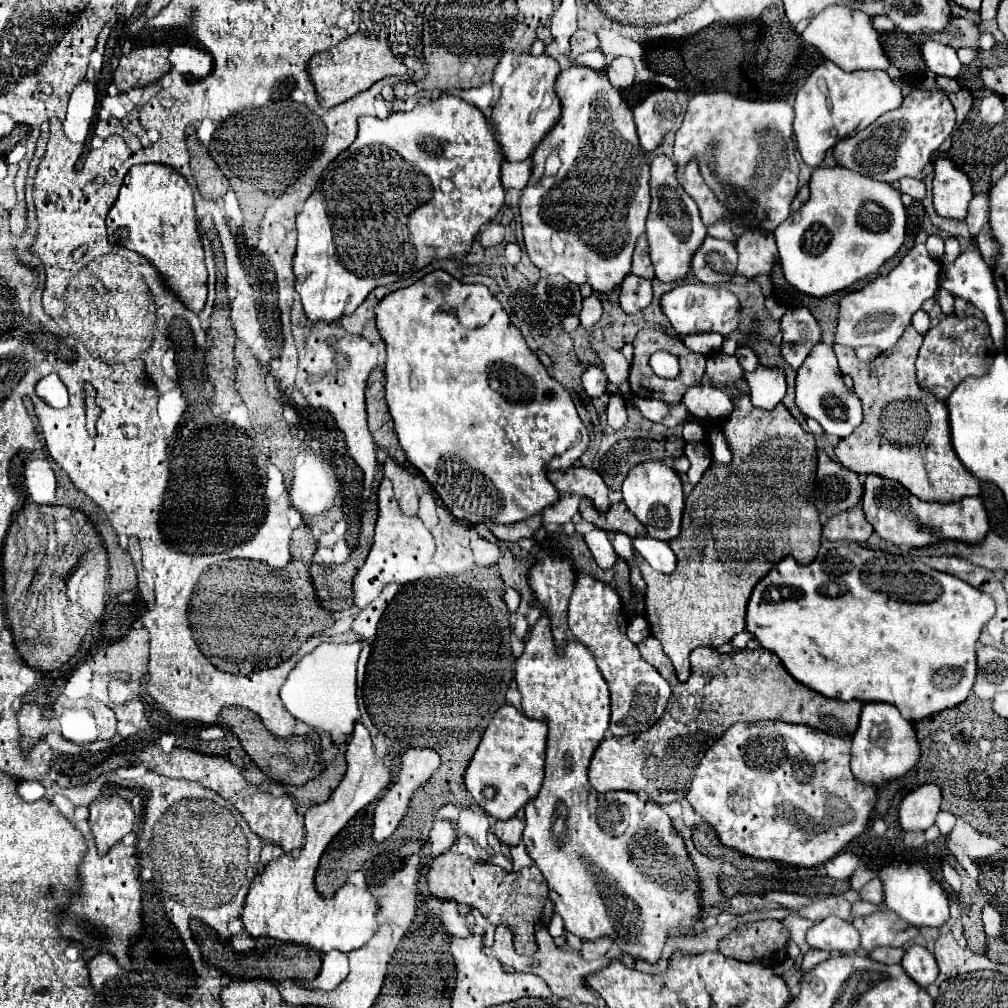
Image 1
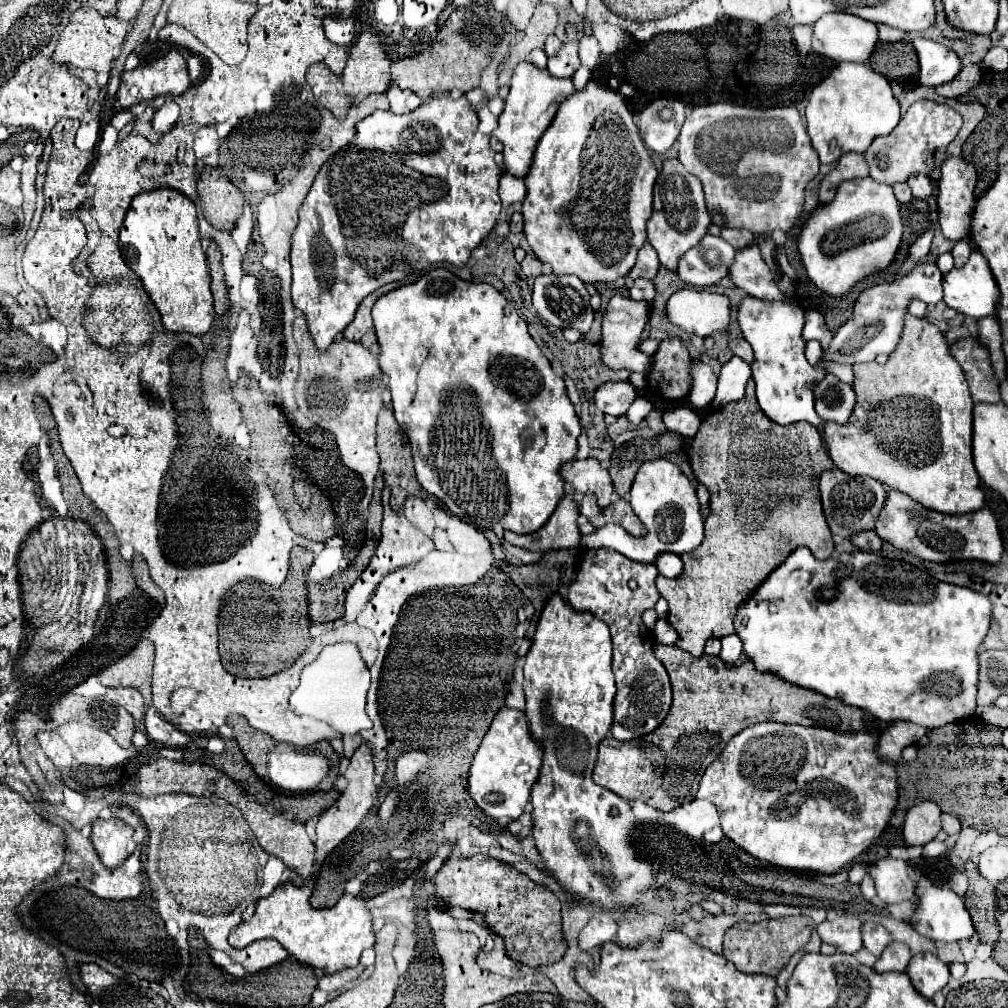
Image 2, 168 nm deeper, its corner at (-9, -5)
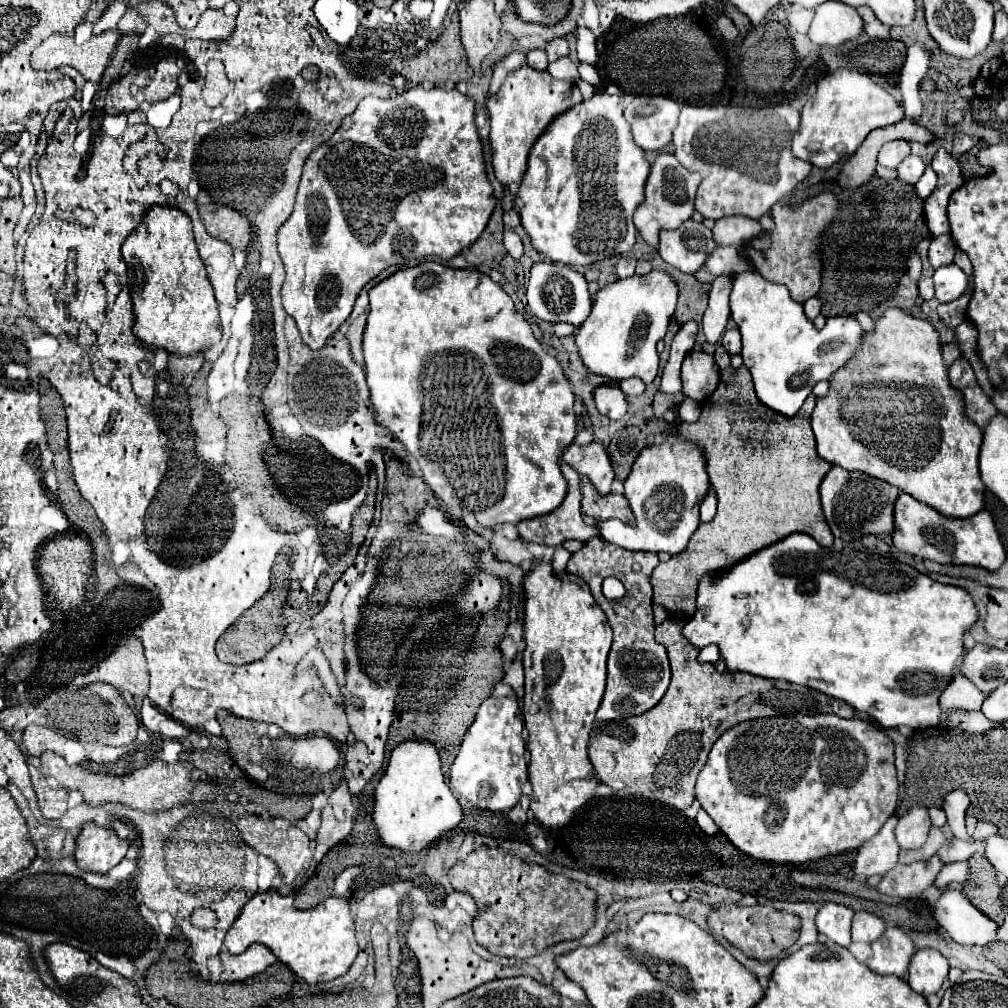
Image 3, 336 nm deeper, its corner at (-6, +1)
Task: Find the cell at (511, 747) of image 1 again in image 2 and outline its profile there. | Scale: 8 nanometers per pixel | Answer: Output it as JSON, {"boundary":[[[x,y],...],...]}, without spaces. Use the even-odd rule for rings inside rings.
{"boundary":[[[502,707],[474,753],[468,771],[468,791],[488,817],[516,819],[530,801],[530,789],[538,777],[540,763],[542,749],[532,741],[524,713]]]}

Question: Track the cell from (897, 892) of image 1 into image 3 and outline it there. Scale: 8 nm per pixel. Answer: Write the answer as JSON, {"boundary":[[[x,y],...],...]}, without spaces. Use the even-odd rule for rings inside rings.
{"boundary":[[[945,889],[939,897],[937,903],[931,905],[931,917],[937,921],[937,925],[955,941],[955,943],[961,943],[961,945],[987,945],[991,941],[995,941],[995,931],[997,931],[997,925],[987,919],[981,911],[977,911],[969,899],[965,899],[961,895],[961,891],[957,889]]]}

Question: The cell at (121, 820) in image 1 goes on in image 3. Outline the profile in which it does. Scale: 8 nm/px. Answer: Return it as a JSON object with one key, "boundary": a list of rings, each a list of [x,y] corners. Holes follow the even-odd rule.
{"boundary":[[[85,823],[77,837],[75,859],[81,869],[107,873],[125,857],[127,849],[129,841],[121,839],[111,827]]]}

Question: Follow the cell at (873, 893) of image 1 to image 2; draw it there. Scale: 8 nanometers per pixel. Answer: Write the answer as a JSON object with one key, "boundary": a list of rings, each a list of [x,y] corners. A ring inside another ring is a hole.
{"boundary":[[[880,859],[870,867],[870,875],[876,881],[876,893],[884,903],[902,903],[916,893],[916,883],[908,877],[904,861]]]}

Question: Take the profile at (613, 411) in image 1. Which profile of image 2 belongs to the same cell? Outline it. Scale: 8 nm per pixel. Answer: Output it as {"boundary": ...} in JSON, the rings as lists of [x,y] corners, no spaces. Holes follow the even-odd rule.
{"boundary":[[[640,395],[640,397],[636,397],[636,401],[632,403],[632,407],[630,407],[630,411],[628,411],[626,417],[630,419],[630,423],[636,425],[636,423],[640,423],[640,421],[642,421],[642,419],[652,411],[652,409],[654,409],[652,401],[648,401],[646,397]]]}

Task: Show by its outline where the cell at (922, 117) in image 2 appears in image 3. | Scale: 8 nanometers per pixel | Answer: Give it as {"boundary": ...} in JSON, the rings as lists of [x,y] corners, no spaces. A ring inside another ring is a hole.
{"boundary":[[[897,139],[891,143],[885,143],[879,151],[879,165],[887,167],[887,169],[897,169],[901,165],[901,161],[911,155],[911,145],[905,139]]]}

